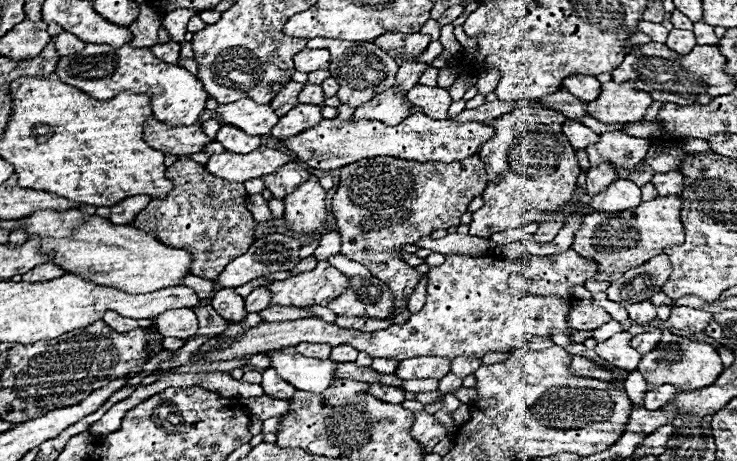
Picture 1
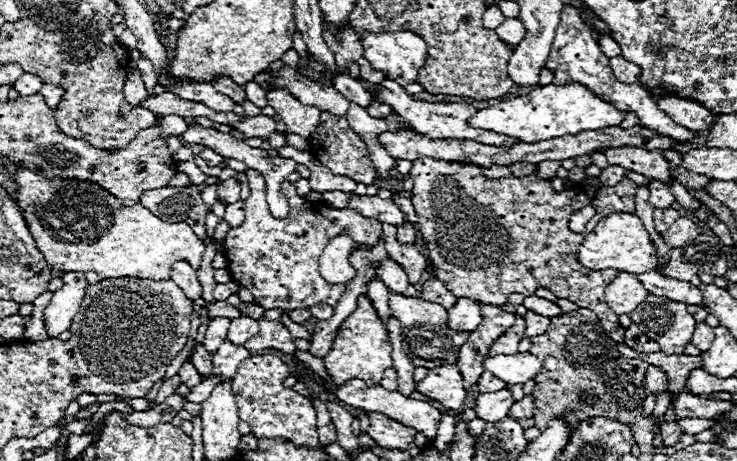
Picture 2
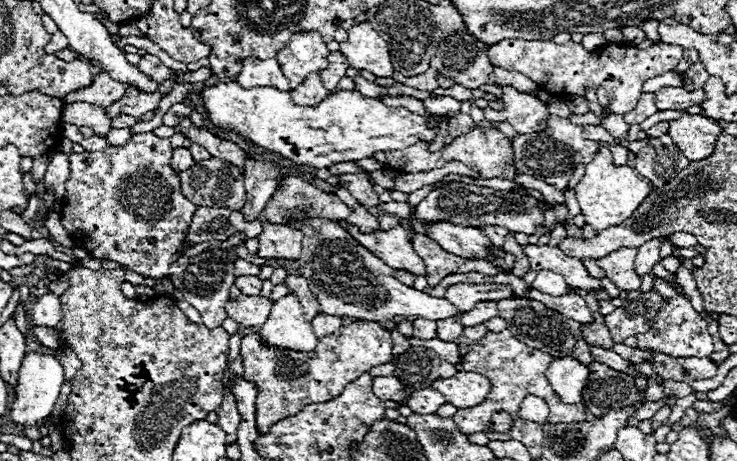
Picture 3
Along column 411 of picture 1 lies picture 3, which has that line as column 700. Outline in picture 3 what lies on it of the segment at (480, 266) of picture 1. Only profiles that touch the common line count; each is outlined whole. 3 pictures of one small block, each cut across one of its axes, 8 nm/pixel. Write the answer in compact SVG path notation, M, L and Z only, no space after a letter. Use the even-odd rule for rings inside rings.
M662 278L654 280L654 288L662 296L668 296L670 300L656 314L650 330L646 334L638 334L638 348L662 352L662 354L668 354L668 356L674 356L674 358L692 358L692 356L704 358L704 356L710 356L714 352L714 344L712 344L712 336L708 334L708 324L702 320L702 316L690 306L690 302L684 296L678 296L676 290L668 282L664 282Z

